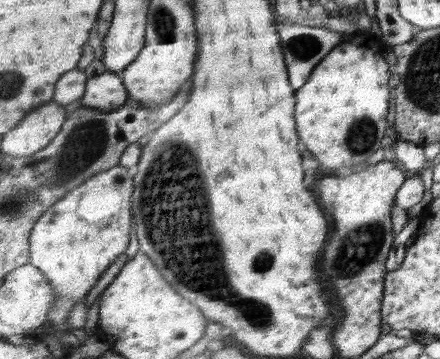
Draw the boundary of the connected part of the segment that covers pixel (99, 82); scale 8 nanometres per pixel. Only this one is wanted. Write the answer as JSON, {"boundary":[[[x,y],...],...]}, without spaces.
{"boundary":[[[106,71],[88,81],[87,93],[78,102],[72,103],[68,111],[74,113],[80,107],[117,111],[128,101],[130,101],[129,92],[124,76],[117,72]]]}

